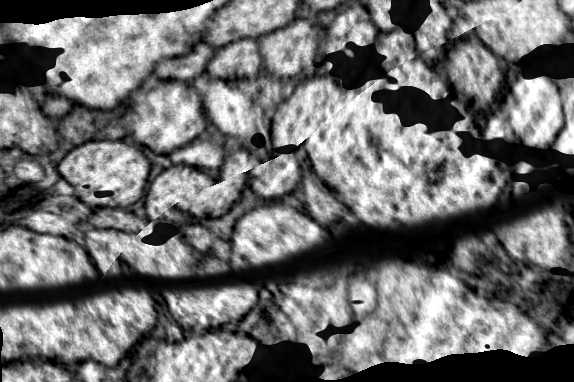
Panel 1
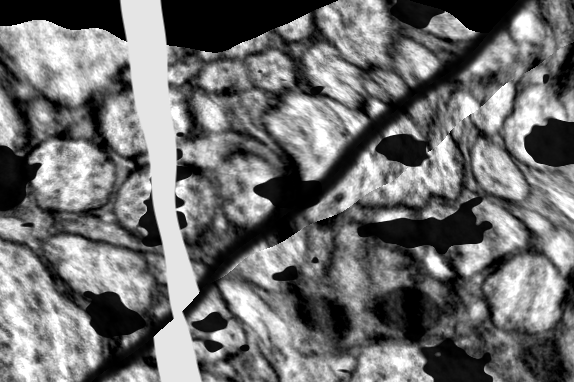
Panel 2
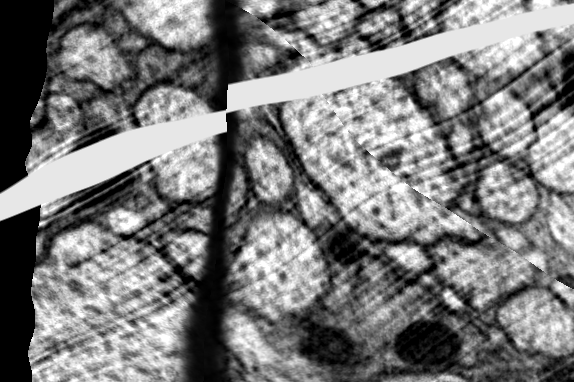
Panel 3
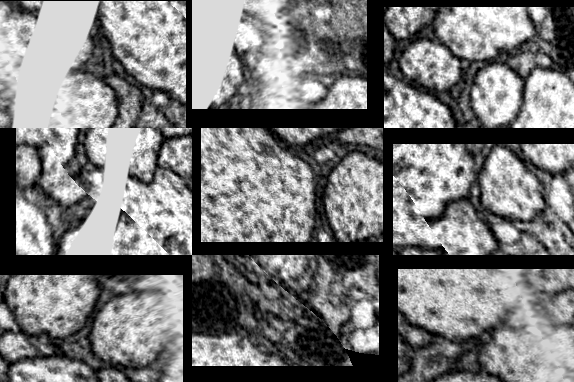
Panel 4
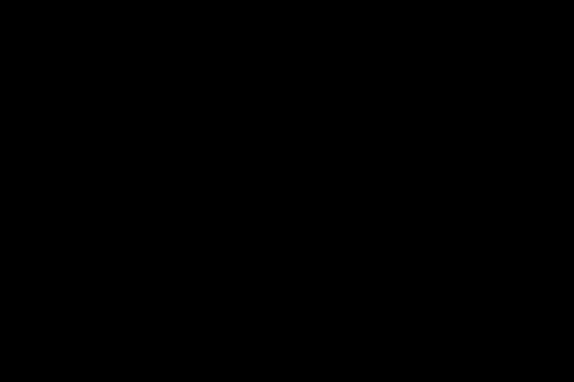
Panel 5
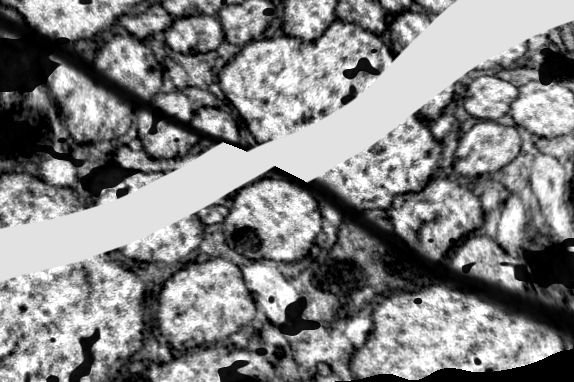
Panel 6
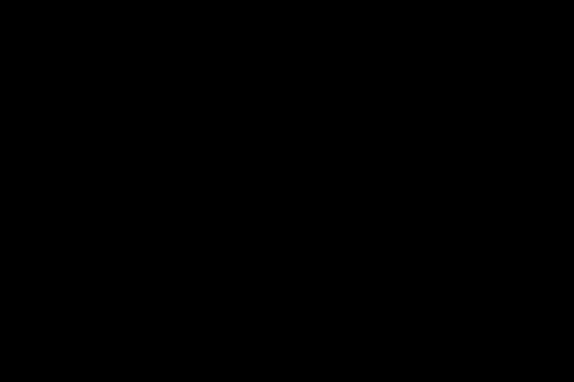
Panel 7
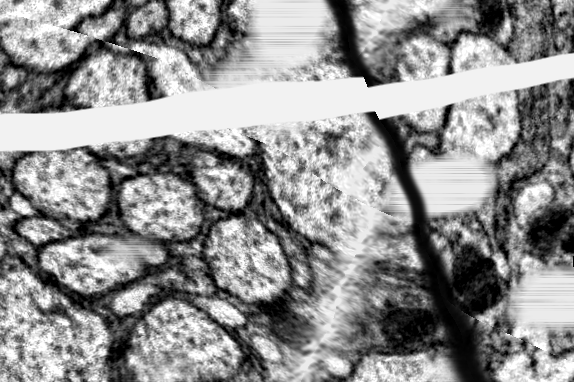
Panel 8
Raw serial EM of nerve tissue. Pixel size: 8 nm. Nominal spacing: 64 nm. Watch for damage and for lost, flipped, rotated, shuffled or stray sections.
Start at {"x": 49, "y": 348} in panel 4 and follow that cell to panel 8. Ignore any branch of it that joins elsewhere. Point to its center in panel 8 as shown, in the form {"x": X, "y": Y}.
{"x": 39, "y": 230}

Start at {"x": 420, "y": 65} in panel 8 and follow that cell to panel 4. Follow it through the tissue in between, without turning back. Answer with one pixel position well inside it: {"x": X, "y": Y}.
{"x": 497, "y": 93}

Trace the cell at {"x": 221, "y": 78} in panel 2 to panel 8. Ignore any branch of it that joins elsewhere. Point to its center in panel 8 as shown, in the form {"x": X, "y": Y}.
{"x": 153, "y": 17}

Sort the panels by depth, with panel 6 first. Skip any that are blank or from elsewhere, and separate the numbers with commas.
6, 2, 3, 1, 4, 8

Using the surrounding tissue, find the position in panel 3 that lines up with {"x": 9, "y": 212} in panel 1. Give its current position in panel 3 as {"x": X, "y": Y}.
{"x": 87, "y": 205}

